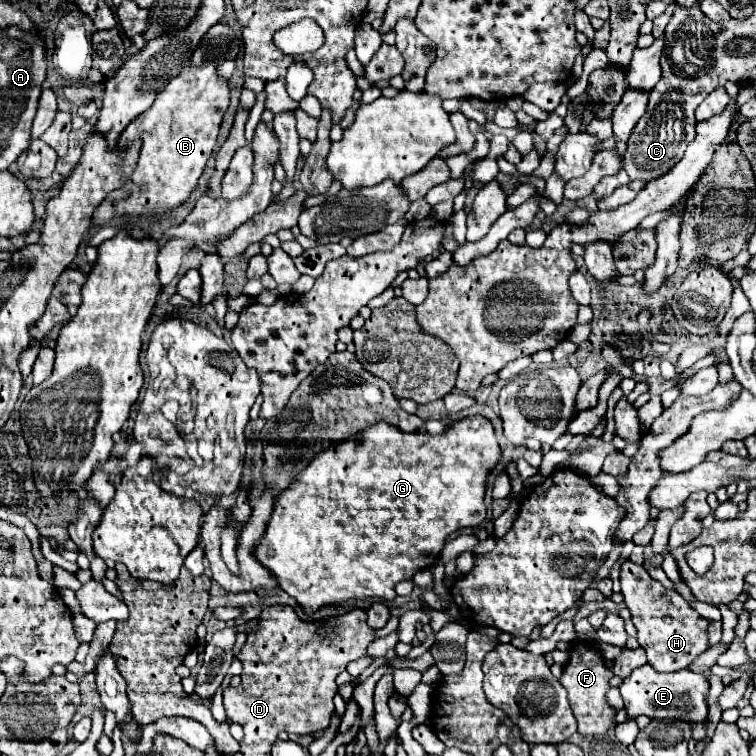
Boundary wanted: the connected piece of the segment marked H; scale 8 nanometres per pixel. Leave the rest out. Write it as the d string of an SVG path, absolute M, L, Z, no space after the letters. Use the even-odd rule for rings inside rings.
M625 561L621 567L621 593L625 597L625 605L631 611L633 625L637 629L639 647L647 653L647 663L659 671L679 671L685 669L701 651L709 647L707 627L709 621L691 609L691 605L673 589L663 587L655 579L649 577L643 565L635 565Z

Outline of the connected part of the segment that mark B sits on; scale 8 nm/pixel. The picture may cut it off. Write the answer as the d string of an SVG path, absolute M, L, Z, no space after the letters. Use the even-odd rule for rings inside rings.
M205 63L199 67L187 65L181 69L181 73L173 77L157 95L155 103L133 123L129 123L129 127L119 137L121 147L135 139L143 141L139 163L125 187L111 191L111 195L103 199L95 223L105 225L115 213L161 215L179 207L197 187L197 179L201 177L205 163L213 153L227 107L229 81L217 73L215 63Z

